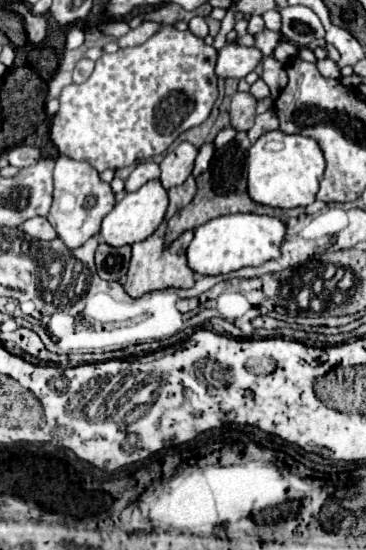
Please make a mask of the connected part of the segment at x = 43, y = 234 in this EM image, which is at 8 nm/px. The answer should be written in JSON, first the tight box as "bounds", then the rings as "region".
{"bounds":[22,217,56,239],"region":[[[34,217],[34,219],[28,219],[24,225],[22,225],[22,231],[28,233],[30,237],[36,237],[36,239],[56,239],[56,231],[54,227],[50,225],[50,221],[46,217]]]}

